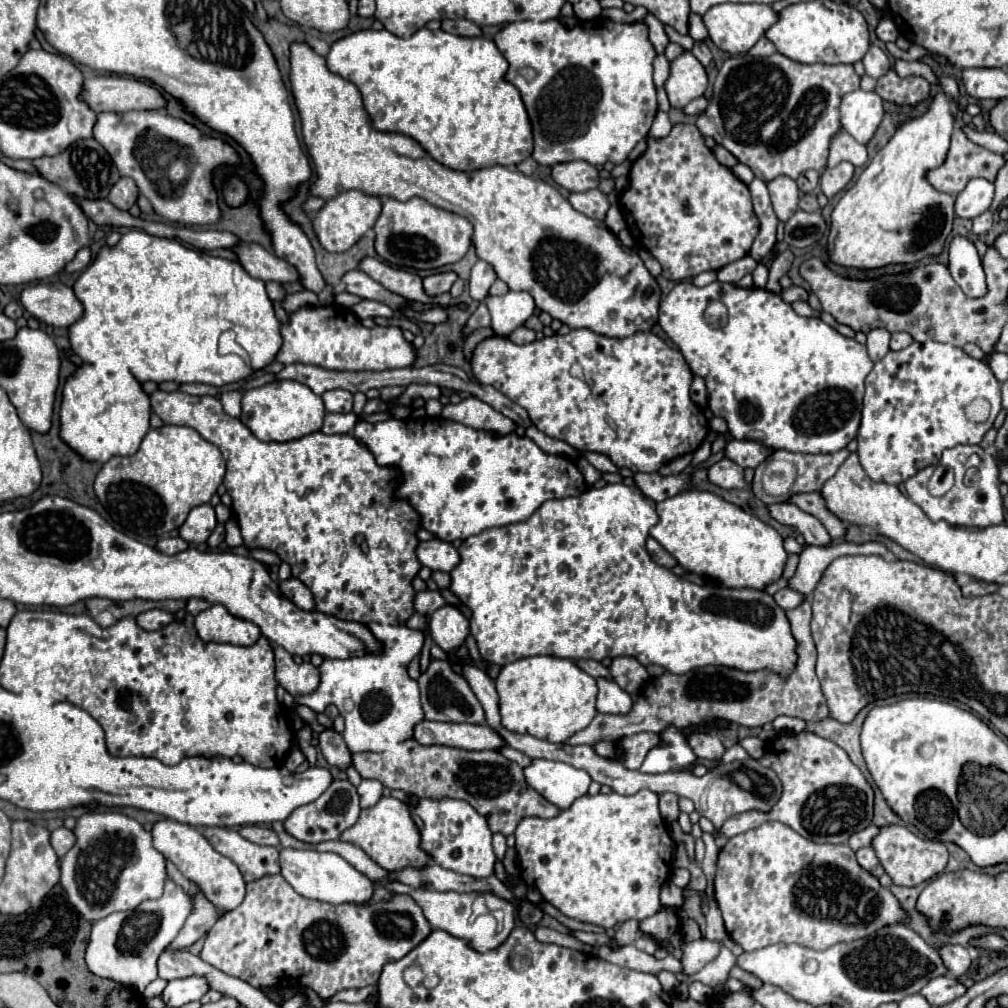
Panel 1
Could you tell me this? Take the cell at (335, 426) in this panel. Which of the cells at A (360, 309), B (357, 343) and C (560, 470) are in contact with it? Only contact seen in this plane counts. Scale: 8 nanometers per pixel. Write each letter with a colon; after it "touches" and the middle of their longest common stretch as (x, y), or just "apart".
A: apart
B: apart
C: touches (354, 425)

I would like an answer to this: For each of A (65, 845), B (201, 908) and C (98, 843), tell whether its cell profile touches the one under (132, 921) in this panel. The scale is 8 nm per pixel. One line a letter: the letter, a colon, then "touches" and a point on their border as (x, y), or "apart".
A: apart
B: touches (184, 923)
C: touches (133, 908)

